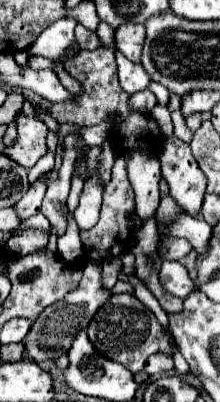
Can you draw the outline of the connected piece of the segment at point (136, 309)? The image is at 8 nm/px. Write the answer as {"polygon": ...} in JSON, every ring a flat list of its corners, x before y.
{"polygon":[[130,293,112,295,112,299,108,299,108,303,104,303,100,311,96,311,86,333,88,339,92,339,96,351,100,351,100,355,116,363,122,363,128,371,132,371,132,375,140,373,146,365,146,359,154,353,164,353,170,357,174,355,174,347,170,343,172,339,168,331,158,323,156,315]]}

